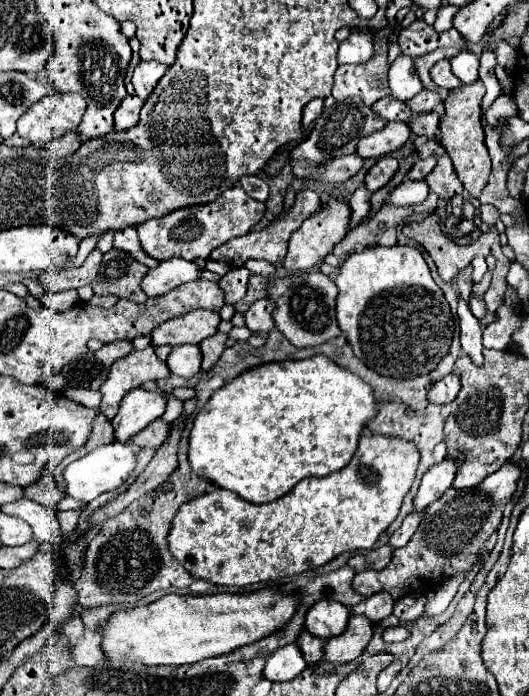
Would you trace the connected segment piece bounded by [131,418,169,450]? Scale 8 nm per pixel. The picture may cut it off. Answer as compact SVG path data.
M157 418L153 424L149 424L145 430L141 430L137 436L131 438L131 442L139 448L159 448L169 434L169 424Z

